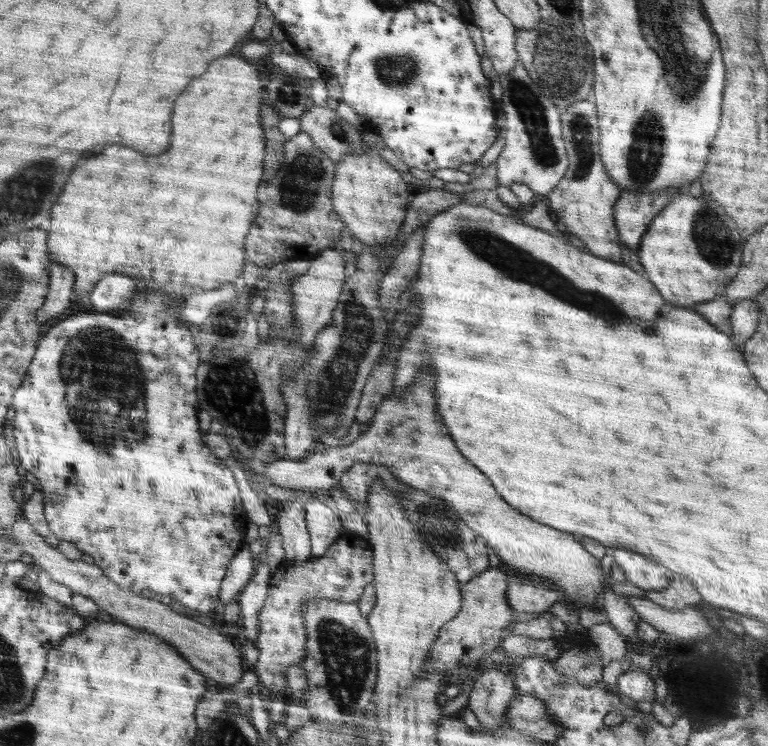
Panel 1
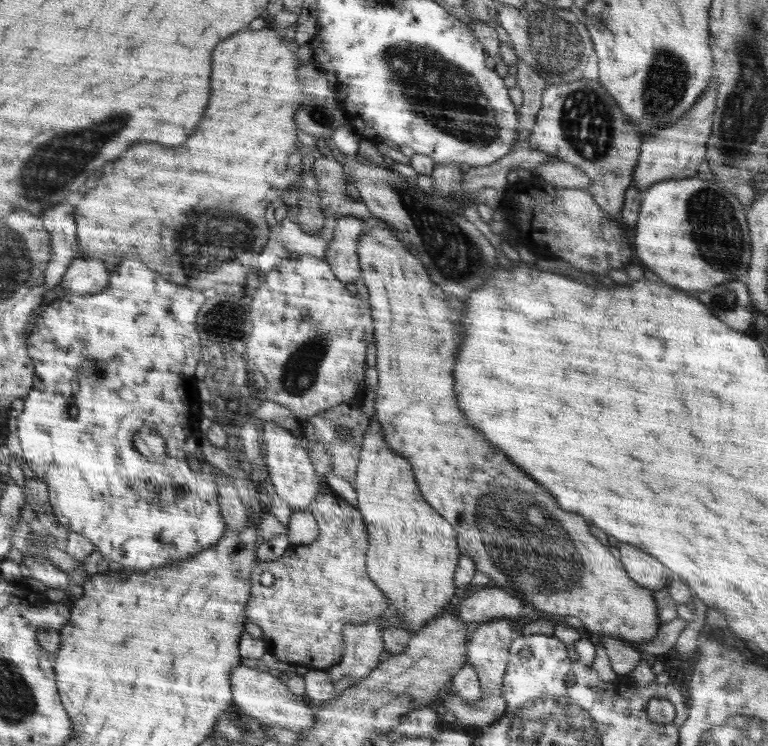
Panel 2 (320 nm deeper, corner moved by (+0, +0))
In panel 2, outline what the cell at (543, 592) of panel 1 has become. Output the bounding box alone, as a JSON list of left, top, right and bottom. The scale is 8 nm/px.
[455,586,524,623]

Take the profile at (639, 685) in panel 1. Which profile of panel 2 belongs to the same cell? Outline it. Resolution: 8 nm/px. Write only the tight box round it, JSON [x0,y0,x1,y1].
[594,635,644,678]

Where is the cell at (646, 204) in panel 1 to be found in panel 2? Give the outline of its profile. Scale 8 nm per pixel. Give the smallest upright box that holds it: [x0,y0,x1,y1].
[633,82,717,192]

